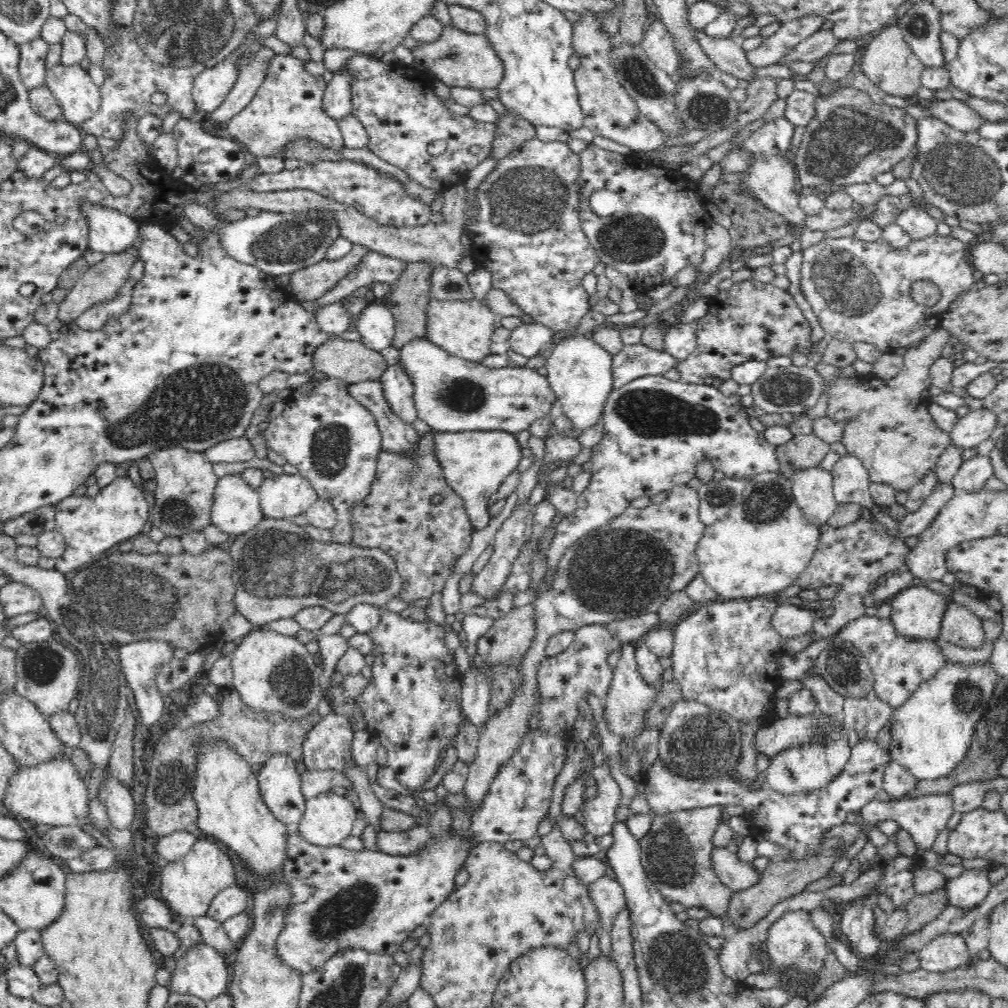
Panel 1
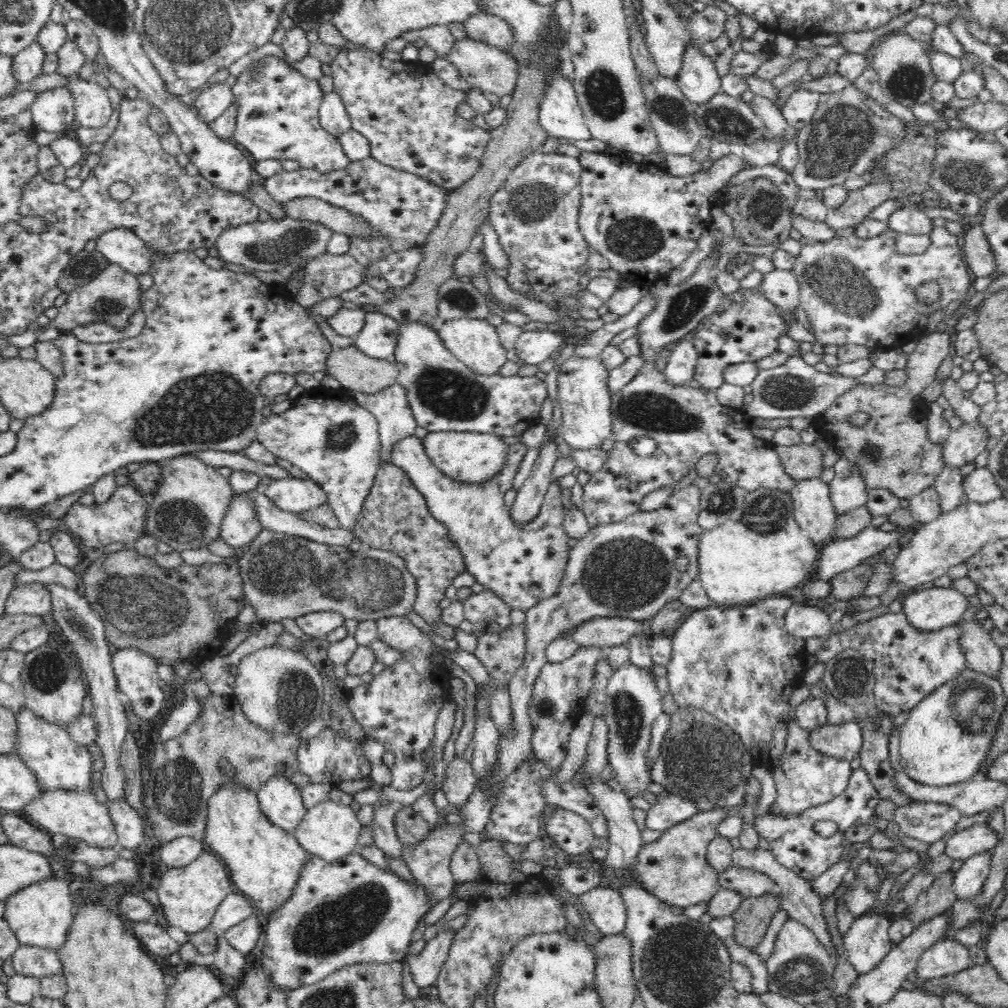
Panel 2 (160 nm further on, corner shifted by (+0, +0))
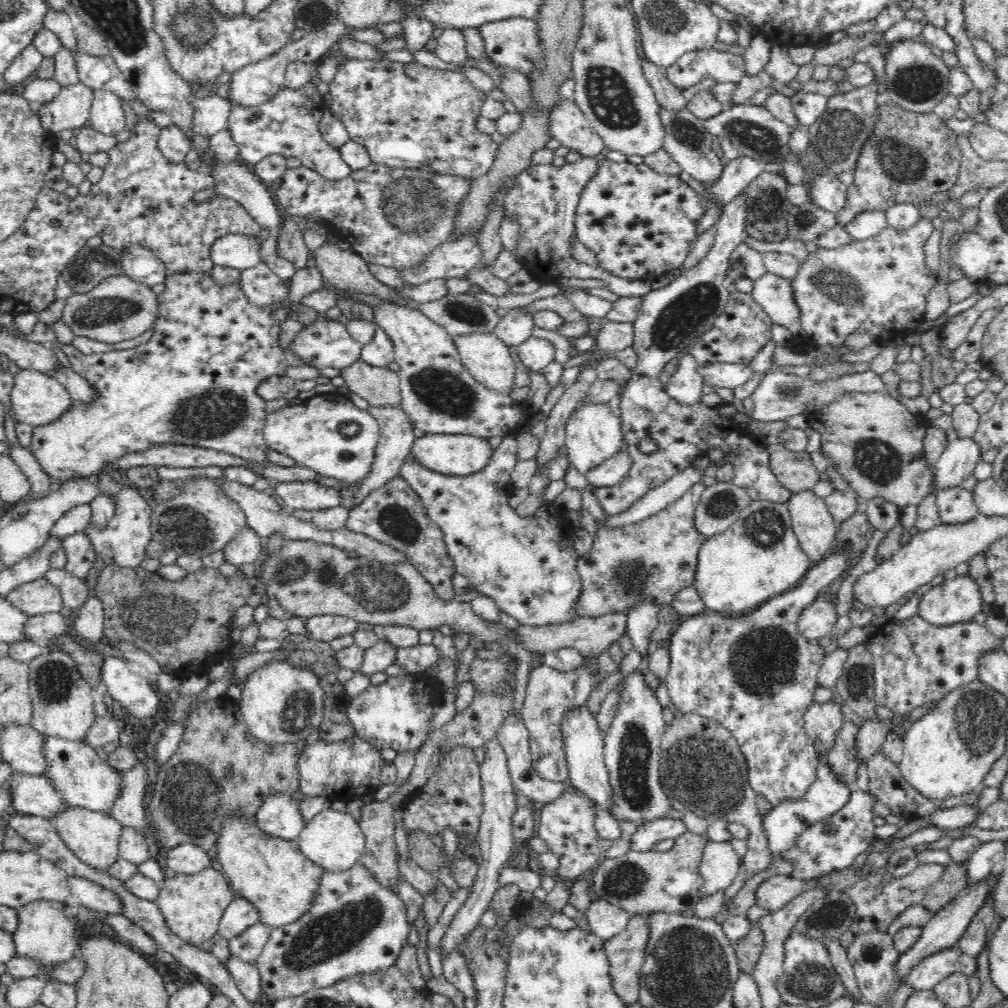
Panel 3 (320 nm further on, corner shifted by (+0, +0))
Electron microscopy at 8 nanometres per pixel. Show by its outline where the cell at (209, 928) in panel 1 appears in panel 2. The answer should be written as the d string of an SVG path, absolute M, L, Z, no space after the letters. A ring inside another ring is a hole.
M224 934L218 936L218 944L213 952L212 968L221 977L222 984L229 992L240 984L240 979L249 964L248 957L230 946Z

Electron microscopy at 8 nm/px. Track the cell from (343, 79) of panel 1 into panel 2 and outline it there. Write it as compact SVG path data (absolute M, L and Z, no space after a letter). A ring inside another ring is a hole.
M336 91L324 95L319 108L319 123L332 136L342 136L351 129L351 118L342 97Z

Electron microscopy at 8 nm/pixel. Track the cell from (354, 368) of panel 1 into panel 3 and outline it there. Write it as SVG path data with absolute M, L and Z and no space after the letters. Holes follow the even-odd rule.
M358 360L354 365L344 368L340 375L345 380L345 386L368 401L372 407L398 407L401 404L401 390L398 372L392 371L388 367L370 366L362 360Z

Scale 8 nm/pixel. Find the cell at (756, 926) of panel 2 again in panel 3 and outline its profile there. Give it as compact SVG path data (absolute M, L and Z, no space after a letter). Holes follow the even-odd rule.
M752 922L750 932L744 938L734 942L733 947L735 948L740 972L752 975L765 947L765 934L757 925L757 922Z

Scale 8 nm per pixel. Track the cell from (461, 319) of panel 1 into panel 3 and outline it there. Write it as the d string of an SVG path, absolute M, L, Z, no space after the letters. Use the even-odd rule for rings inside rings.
M493 333L455 338L461 362L468 374L501 396L518 393L514 386L516 364L509 347Z

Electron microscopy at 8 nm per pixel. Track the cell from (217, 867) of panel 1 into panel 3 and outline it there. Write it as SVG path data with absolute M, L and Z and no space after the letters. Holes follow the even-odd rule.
M211 865L196 874L176 873L175 877L164 880L156 904L160 907L170 930L185 943L198 947L216 934L222 914L226 912L230 902L235 900L232 892L220 868Z

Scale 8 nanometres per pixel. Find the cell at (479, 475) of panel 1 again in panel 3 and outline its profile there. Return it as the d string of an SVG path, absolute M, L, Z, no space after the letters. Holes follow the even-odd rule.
M426 434L415 438L411 448L411 455L416 462L432 472L449 475L457 478L474 474L482 470L493 453L487 439L470 436L469 434Z

